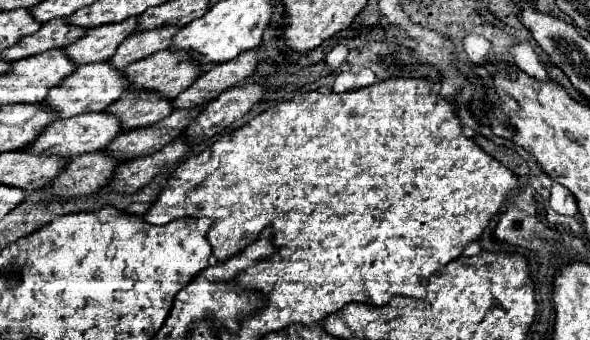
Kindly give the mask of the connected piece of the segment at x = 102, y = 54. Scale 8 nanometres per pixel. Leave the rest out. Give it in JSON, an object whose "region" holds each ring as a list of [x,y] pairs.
{"region":[[[130,16],[128,20],[116,24],[104,24],[100,28],[90,28],[80,40],[66,46],[66,52],[76,64],[104,62],[110,60],[116,48],[136,30],[138,30],[138,16]]]}

